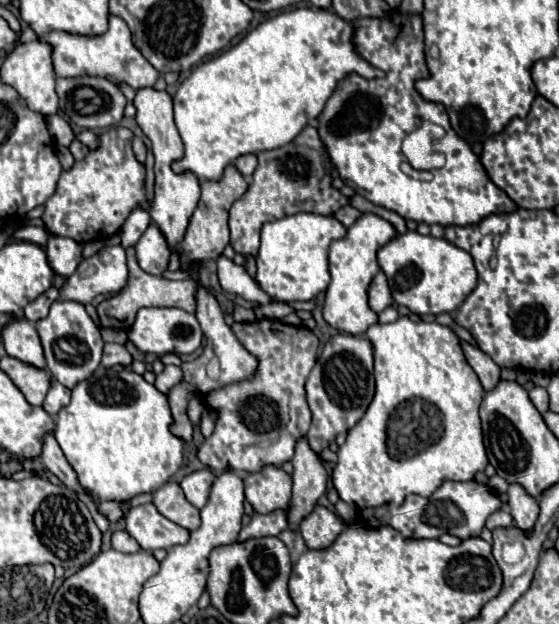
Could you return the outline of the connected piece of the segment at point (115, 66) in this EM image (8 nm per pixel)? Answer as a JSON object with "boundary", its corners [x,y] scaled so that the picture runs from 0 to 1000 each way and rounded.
{"boundary":[[[211,26],[193,29],[193,51],[182,58],[143,58],[143,54],[125,54],[125,51],[89,51],[89,54],[75,58],[75,64],[86,64],[97,74],[93,99],[97,99],[97,115],[107,125],[172,122],[172,125],[190,125],[211,138],[229,135],[240,144],[268,141],[283,128],[283,115],[240,77],[233,45]]]}

